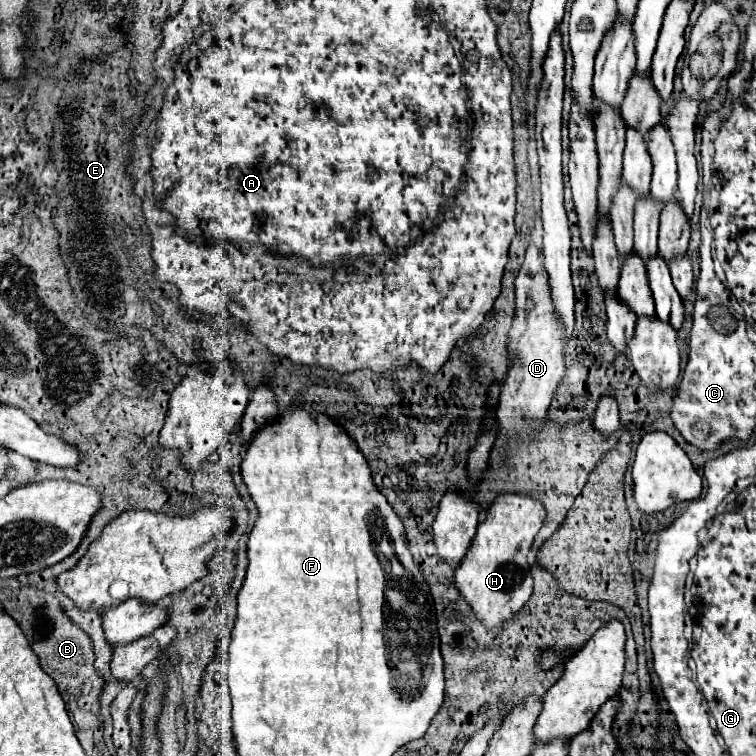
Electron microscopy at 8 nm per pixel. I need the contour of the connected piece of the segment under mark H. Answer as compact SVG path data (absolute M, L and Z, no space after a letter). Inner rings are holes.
M504 492L486 510L486 518L478 526L472 546L468 548L468 554L464 554L464 562L460 562L456 570L458 590L486 628L498 630L532 596L528 552L544 518L544 504L530 492Z

